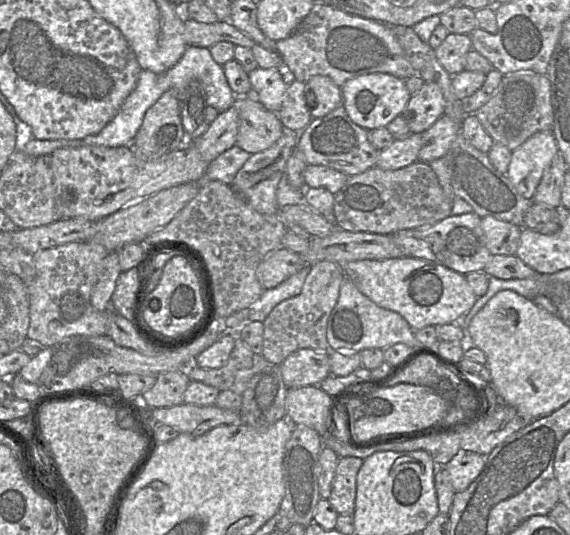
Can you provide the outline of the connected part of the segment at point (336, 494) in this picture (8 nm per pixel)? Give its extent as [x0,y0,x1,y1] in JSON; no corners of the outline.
[328,457,362,515]

